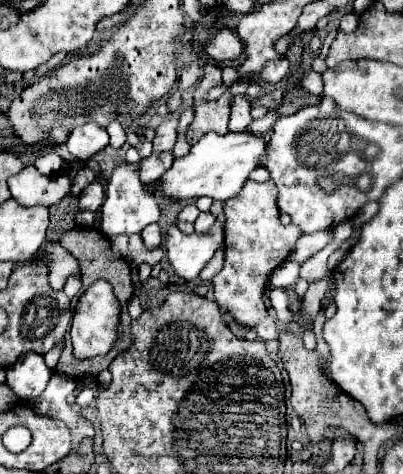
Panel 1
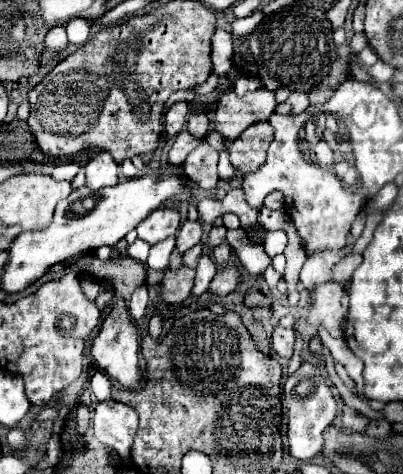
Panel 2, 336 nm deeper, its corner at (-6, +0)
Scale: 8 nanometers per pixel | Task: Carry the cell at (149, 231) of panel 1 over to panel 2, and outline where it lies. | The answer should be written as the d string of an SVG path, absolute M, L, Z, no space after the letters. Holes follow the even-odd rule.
M168 236L166 240L154 244L154 246L150 248L150 256L148 256L148 260L146 260L148 268L152 268L152 270L156 270L156 272L168 270L168 266L170 266L170 252L172 252L172 250L174 250L174 236Z

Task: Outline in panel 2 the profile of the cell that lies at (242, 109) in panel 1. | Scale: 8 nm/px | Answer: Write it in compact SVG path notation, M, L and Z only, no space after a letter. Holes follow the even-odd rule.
M268 122L252 124L252 128L244 132L244 136L228 144L230 164L240 174L256 172L266 162L266 150L270 142L272 142L272 126Z

